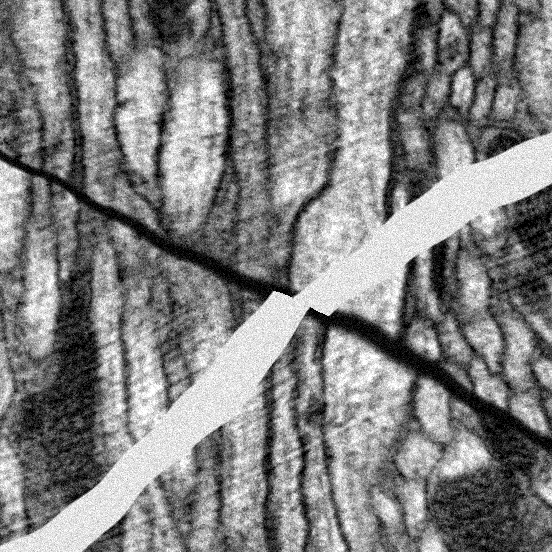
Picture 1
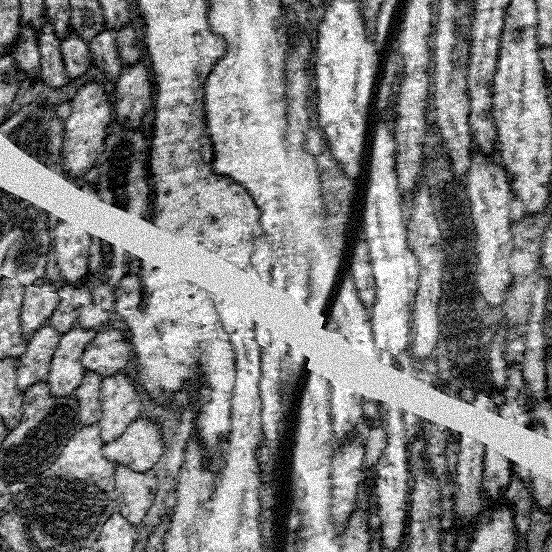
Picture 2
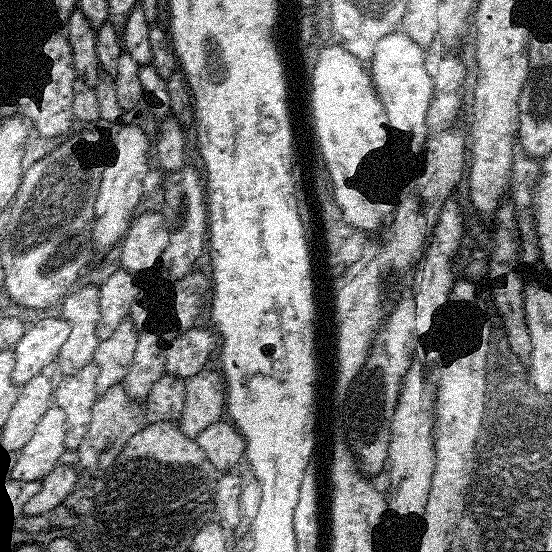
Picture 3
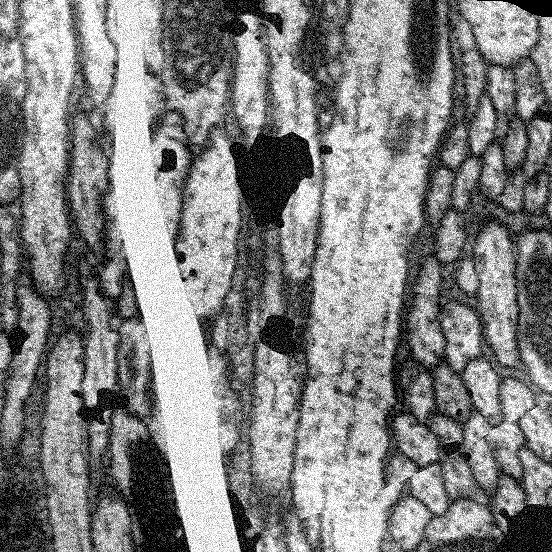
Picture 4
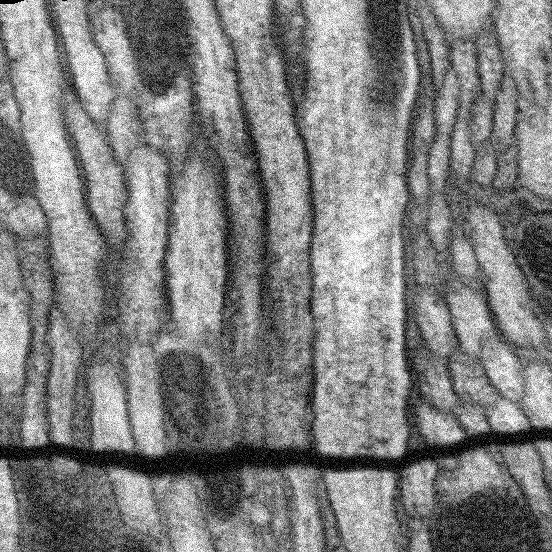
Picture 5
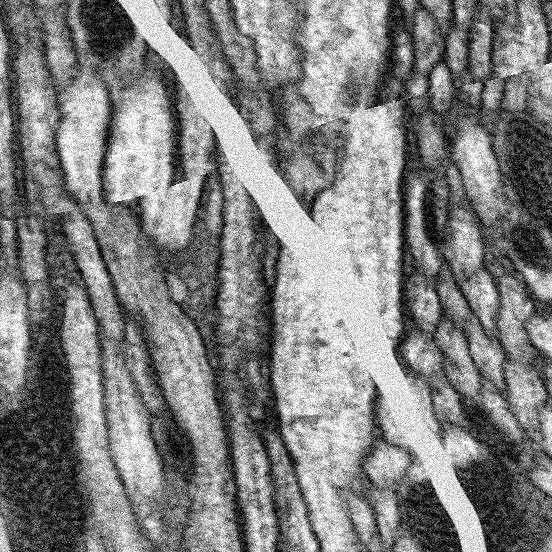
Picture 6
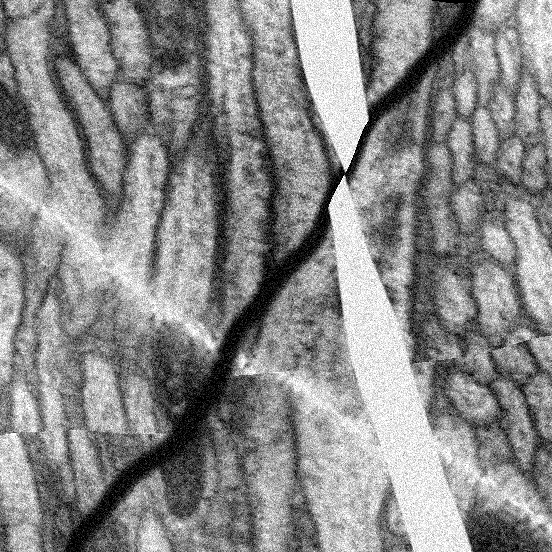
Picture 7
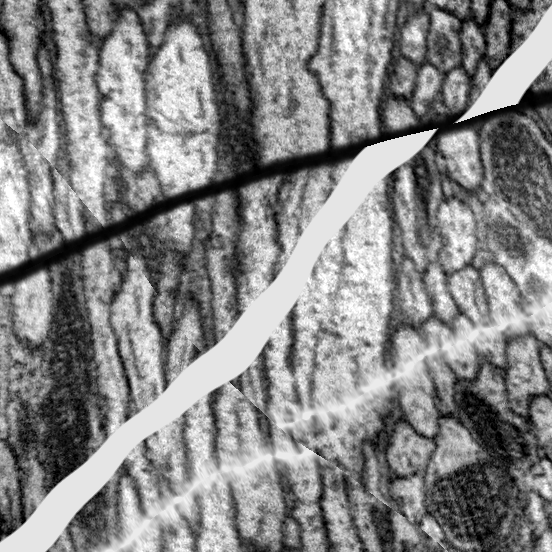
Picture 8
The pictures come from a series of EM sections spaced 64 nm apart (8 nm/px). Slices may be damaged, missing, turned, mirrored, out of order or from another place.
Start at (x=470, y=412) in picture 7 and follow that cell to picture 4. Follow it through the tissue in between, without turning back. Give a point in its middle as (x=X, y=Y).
(x=419, y=442)

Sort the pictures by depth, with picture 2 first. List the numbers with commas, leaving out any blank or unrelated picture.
2, 8, 1, 6, 3, 4, 5, 7

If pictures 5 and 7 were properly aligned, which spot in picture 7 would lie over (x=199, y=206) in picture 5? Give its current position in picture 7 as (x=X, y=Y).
(x=196, y=179)

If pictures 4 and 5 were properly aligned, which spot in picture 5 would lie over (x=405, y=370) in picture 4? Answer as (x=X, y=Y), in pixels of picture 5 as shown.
(x=417, y=351)

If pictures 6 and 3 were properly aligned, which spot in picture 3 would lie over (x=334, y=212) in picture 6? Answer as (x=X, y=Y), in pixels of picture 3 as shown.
(x=275, y=195)

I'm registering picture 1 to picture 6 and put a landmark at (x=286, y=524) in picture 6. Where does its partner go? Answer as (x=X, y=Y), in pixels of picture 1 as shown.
(x=315, y=525)

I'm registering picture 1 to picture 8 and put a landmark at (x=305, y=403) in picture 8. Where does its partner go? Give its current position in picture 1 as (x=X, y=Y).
(x=329, y=385)

